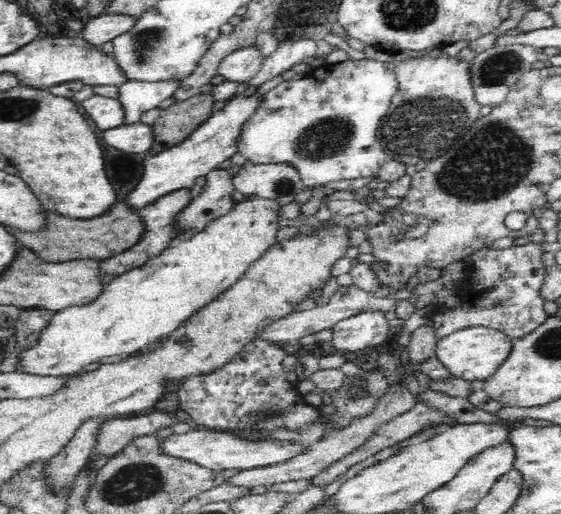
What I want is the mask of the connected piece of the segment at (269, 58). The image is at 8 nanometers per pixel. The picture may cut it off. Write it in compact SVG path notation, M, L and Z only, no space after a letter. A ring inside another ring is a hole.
M310 38L279 40L277 48L265 56L260 73L249 81L251 89L289 70L305 57L314 56L317 49L316 43L318 40Z

